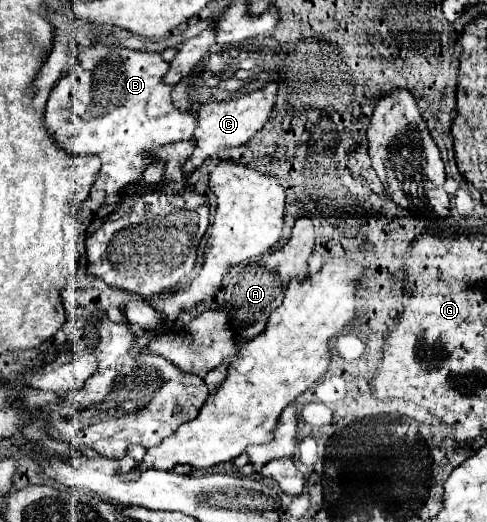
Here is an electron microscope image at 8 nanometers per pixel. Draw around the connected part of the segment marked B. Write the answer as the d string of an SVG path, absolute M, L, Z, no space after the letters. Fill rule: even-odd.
M93 44L77 50L77 60L73 70L60 78L52 89L45 109L45 128L47 134L59 148L65 148L71 156L93 155L101 158L101 172L95 180L89 198L79 206L79 210L97 210L103 204L117 204L127 188L141 182L145 168L153 162L153 148L165 146L179 140L189 140L195 130L195 112L179 110L171 104L173 86L163 84L163 76L169 64L163 62L161 54L137 52L117 46Z

